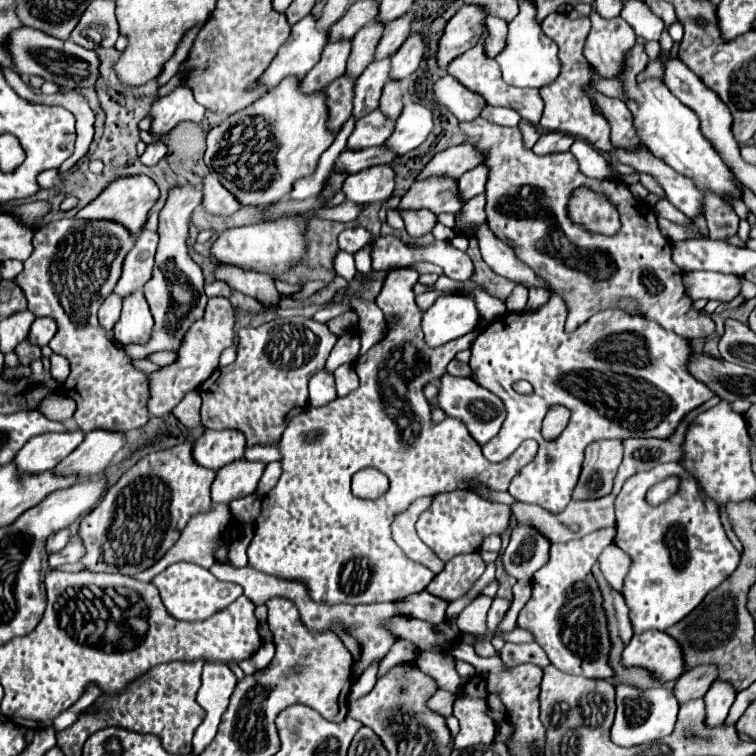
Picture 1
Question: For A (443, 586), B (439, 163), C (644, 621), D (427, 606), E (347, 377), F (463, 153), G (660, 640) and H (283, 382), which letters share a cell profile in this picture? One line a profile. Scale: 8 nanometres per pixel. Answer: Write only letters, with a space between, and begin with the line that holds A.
A
B F
C
D
E
G
H

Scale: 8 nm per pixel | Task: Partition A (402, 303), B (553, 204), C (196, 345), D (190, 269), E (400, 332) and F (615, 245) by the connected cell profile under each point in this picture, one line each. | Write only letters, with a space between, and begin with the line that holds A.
A E
B F
C
D

